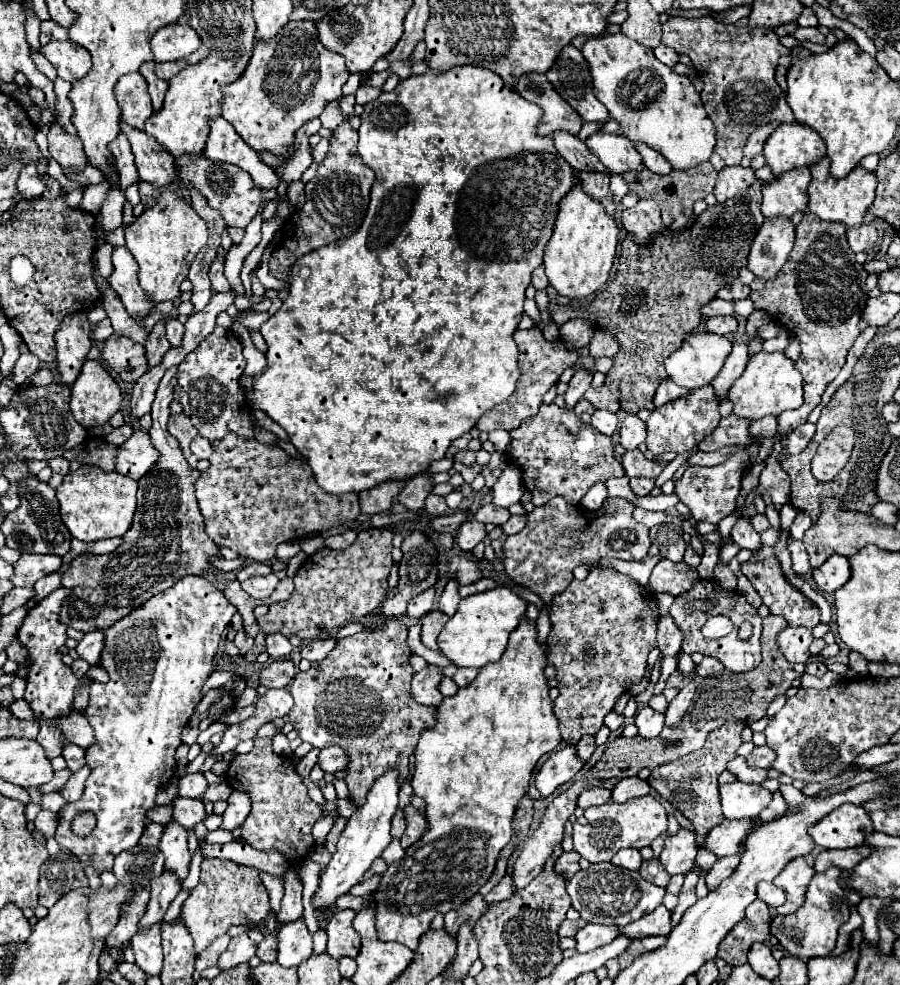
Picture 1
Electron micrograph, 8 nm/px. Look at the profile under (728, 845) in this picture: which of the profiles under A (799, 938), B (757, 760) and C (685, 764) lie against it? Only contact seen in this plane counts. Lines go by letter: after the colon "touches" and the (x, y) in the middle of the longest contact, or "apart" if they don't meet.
A: apart
B: apart
C: touches (710, 831)

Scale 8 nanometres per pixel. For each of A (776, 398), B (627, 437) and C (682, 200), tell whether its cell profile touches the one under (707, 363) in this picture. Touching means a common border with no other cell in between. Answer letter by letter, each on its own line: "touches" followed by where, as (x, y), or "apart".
A: apart
B: apart
C: apart

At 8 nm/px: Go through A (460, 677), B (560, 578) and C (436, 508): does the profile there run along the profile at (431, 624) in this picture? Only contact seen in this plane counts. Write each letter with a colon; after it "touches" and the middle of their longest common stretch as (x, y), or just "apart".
A: apart
B: apart
C: apart

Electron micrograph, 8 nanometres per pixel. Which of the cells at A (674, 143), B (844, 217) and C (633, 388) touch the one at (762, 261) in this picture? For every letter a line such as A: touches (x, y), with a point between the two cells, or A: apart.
A: apart
B: apart
C: touches (753, 241)

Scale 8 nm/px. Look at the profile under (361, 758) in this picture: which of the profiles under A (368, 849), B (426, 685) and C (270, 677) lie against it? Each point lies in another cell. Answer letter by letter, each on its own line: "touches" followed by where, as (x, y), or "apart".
A: touches (378, 777)
B: touches (414, 698)
C: touches (292, 679)

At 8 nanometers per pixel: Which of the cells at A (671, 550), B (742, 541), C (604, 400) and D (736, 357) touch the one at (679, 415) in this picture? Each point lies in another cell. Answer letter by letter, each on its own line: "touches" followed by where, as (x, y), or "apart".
A: apart
B: apart
C: apart
D: touches (714, 394)

